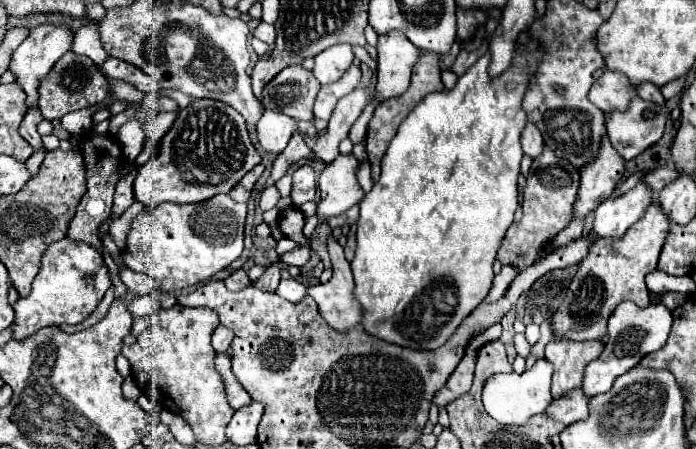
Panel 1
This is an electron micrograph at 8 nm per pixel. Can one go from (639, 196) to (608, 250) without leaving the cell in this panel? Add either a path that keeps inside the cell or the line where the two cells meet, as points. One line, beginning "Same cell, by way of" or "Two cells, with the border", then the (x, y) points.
Two cells, with the border (599, 238), (617, 239), (622, 237), (632, 225), (635, 225), (646, 214), (648, 207), (656, 201)

